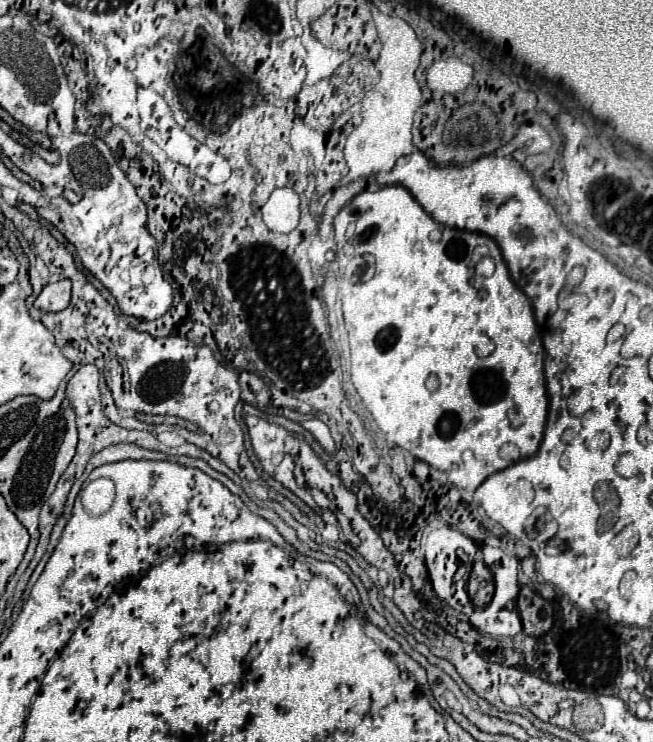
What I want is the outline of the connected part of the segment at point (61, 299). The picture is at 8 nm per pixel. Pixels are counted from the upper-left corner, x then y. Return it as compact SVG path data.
M67 278L49 282L35 300L35 308L45 312L61 312L69 306L71 300L71 282Z

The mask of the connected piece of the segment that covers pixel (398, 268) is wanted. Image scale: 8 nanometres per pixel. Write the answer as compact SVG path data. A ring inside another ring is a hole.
M383 186L377 192L361 192L357 194L345 208L341 208L341 212L333 218L333 228L335 234L345 234L347 228L351 226L353 236L349 238L349 242L355 248L355 254L367 252L373 254L377 260L377 270L375 276L367 282L359 282L353 286L341 286L339 294L341 294L341 302L343 302L343 318L345 318L345 326L349 332L349 342L351 342L351 380L353 386L357 388L363 404L367 406L367 410L371 412L373 420L377 422L377 426L383 430L383 434L397 444L403 450L409 450L417 460L427 462L431 468L443 470L447 472L447 480L463 490L477 490L483 480L497 472L503 470L507 466L511 466L517 460L529 458L533 456L543 440L543 430L547 424L547 408L549 408L549 400L547 400L547 388L545 388L545 374L543 374L543 360L545 360L545 352L543 350L527 350L531 346L531 340L537 332L537 324L535 324L535 316L533 316L533 308L529 304L529 300L525 298L525 294L515 286L515 282L511 280L511 274L501 258L499 246L483 234L475 234L475 232L465 232L465 230L453 230L447 228L443 224L439 224L437 220L433 220L423 206L413 198L413 194L405 188L405 186ZM433 226L441 230L441 240L433 242L429 236L433 232ZM485 256L493 256L495 260L495 272L487 278L479 276L475 272L475 264ZM509 408L513 408L517 412L517 416L523 418L523 422L513 428L509 414ZM465 452L473 452L475 456L475 464L465 464L463 462L463 454Z

